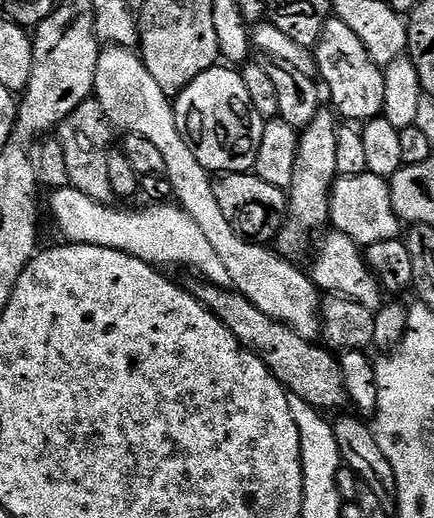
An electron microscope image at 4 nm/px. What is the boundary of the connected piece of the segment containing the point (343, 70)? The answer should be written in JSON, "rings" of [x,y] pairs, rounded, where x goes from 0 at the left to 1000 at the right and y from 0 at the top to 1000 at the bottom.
{"rings":[[[760,33],[749,39],[740,69],[730,73],[726,120],[737,158],[744,168],[749,158],[770,210],[795,228],[788,232],[839,239],[843,234],[866,232],[880,220],[887,170],[880,131],[855,118],[836,79],[827,79],[818,62],[800,56],[800,48],[790,48],[786,37]]]}

